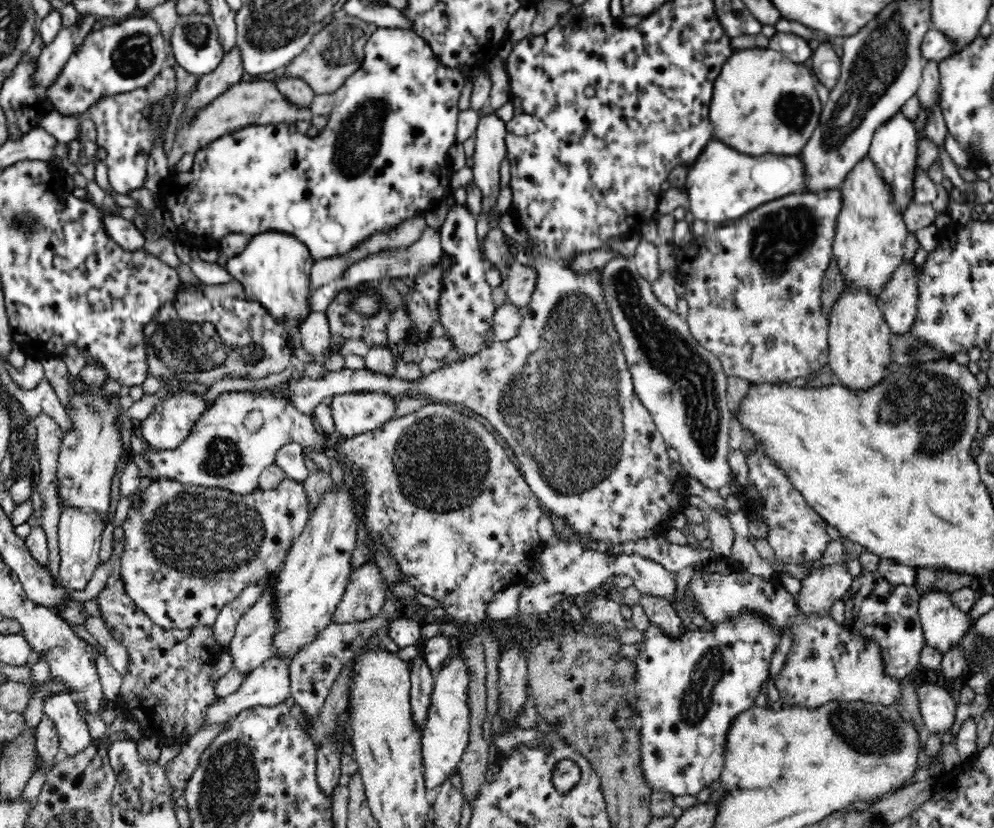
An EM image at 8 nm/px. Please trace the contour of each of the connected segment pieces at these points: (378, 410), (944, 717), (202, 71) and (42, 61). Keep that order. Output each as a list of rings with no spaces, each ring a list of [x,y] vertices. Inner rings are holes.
[[[380,393],[336,395],[330,406],[334,428],[343,438],[363,435],[396,419],[394,398]]]
[[[923,681],[916,688],[922,719],[932,735],[944,735],[956,720],[956,703],[947,689]]]
[[[210,13],[179,16],[170,43],[176,62],[197,77],[214,72],[225,55]]]
[[[74,25],[62,27],[53,41],[41,48],[41,54],[36,64],[34,83],[47,89],[61,73],[66,61],[74,52]]]

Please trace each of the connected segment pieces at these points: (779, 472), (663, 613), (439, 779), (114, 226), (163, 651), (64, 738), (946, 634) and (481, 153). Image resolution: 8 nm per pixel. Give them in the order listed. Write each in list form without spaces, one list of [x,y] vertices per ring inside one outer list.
[[[757,442],[751,453],[747,454],[745,461],[749,468],[750,485],[738,486],[735,493],[748,520],[762,517],[768,524],[769,532],[766,539],[776,558],[786,565],[801,564],[804,560],[820,560],[831,541],[826,533],[827,521],[808,506],[806,499],[792,486],[788,477],[784,476],[783,470],[775,465]]]
[[[641,594],[640,602],[648,620],[664,634],[677,639],[686,632],[681,619],[668,600]]]
[[[459,653],[446,662],[442,669],[435,671],[434,686],[431,694],[428,719],[421,730],[420,744],[422,747],[422,762],[424,765],[424,783],[426,788],[436,788],[457,772],[463,752],[470,742],[470,707],[468,707],[468,686],[470,686],[470,671],[466,660]]]
[[[104,212],[102,222],[110,239],[129,252],[140,252],[146,242],[134,222],[120,215]]]
[[[120,572],[110,574],[105,588],[95,599],[102,613],[104,626],[120,634],[120,640],[129,655],[128,673],[123,676],[116,698],[116,708],[127,719],[136,721],[142,736],[156,739],[161,747],[185,744],[186,740],[203,726],[201,721],[208,704],[214,704],[219,698],[214,693],[216,681],[210,679],[210,674],[224,651],[214,637],[213,628],[194,626],[188,630],[165,630],[157,626],[152,618],[128,597]]]
[[[54,692],[44,700],[44,714],[56,725],[61,756],[74,756],[94,740],[70,694]]]
[[[930,589],[930,592],[919,596],[918,613],[926,644],[938,650],[942,655],[946,654],[950,648],[960,646],[960,640],[962,640],[962,637],[967,634],[972,626],[967,614],[961,612],[952,603],[951,594],[943,592],[942,589]]]
[[[491,110],[486,116],[479,118],[478,126],[476,127],[476,149],[474,152],[473,160],[474,166],[471,168],[473,171],[473,182],[482,190],[482,212],[486,213],[492,211],[496,204],[496,199],[500,194],[500,162],[507,157],[507,147],[505,144],[505,137],[507,134],[506,123],[502,118],[498,118],[495,110]]]

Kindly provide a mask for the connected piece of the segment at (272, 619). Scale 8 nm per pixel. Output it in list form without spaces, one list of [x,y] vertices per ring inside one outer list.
[[[272,574],[268,577],[267,582],[268,588],[266,588],[264,596],[259,598],[258,602],[242,616],[242,619],[238,622],[235,636],[230,642],[229,653],[234,659],[233,666],[236,667],[237,672],[243,674],[248,674],[250,671],[259,668],[275,652],[272,642],[274,642],[274,636],[278,633],[280,627],[277,614],[275,614],[277,600],[274,598],[277,596],[276,584],[278,583],[278,577],[276,577],[276,574]]]

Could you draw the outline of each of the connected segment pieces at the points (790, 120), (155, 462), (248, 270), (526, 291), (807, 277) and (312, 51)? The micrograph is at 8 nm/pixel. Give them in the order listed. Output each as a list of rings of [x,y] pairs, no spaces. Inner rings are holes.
[[[760,47],[734,50],[713,84],[709,118],[714,138],[748,156],[776,154],[799,157],[820,122],[823,106],[816,93],[818,82],[817,76],[806,65],[788,61],[780,51]]]
[[[288,382],[278,384],[274,389],[258,392],[232,392],[218,395],[206,408],[190,434],[182,444],[174,450],[156,450],[148,447],[144,456],[158,470],[160,479],[170,479],[180,484],[221,488],[236,495],[247,495],[259,488],[259,476],[262,471],[275,462],[276,453],[286,443],[298,443],[305,451],[324,451],[327,449],[328,438],[313,422],[311,415],[300,412],[283,396]]]
[[[260,232],[249,240],[246,249],[236,257],[229,258],[224,268],[241,282],[244,290],[252,296],[268,311],[274,320],[282,322],[295,322],[300,326],[310,312],[310,270],[313,266],[313,259],[310,251],[304,244],[296,240],[296,236],[284,234],[283,232]]]
[[[512,261],[507,268],[507,299],[517,307],[526,306],[535,289],[537,274],[531,266]]]
[[[839,189],[794,192],[761,204],[739,220],[720,226],[709,224],[703,235],[692,234],[689,248],[682,249],[688,264],[680,264],[678,280],[687,288],[684,300],[689,306],[690,332],[698,344],[721,360],[728,377],[740,376],[750,384],[777,383],[803,378],[826,367],[829,322],[820,305],[821,284],[833,257],[841,198]]]
[[[347,14],[336,15],[320,32],[317,32],[310,44],[290,63],[276,74],[274,81],[281,76],[302,79],[316,95],[336,92],[344,81],[352,76],[362,64],[364,46],[377,29],[374,23]]]

